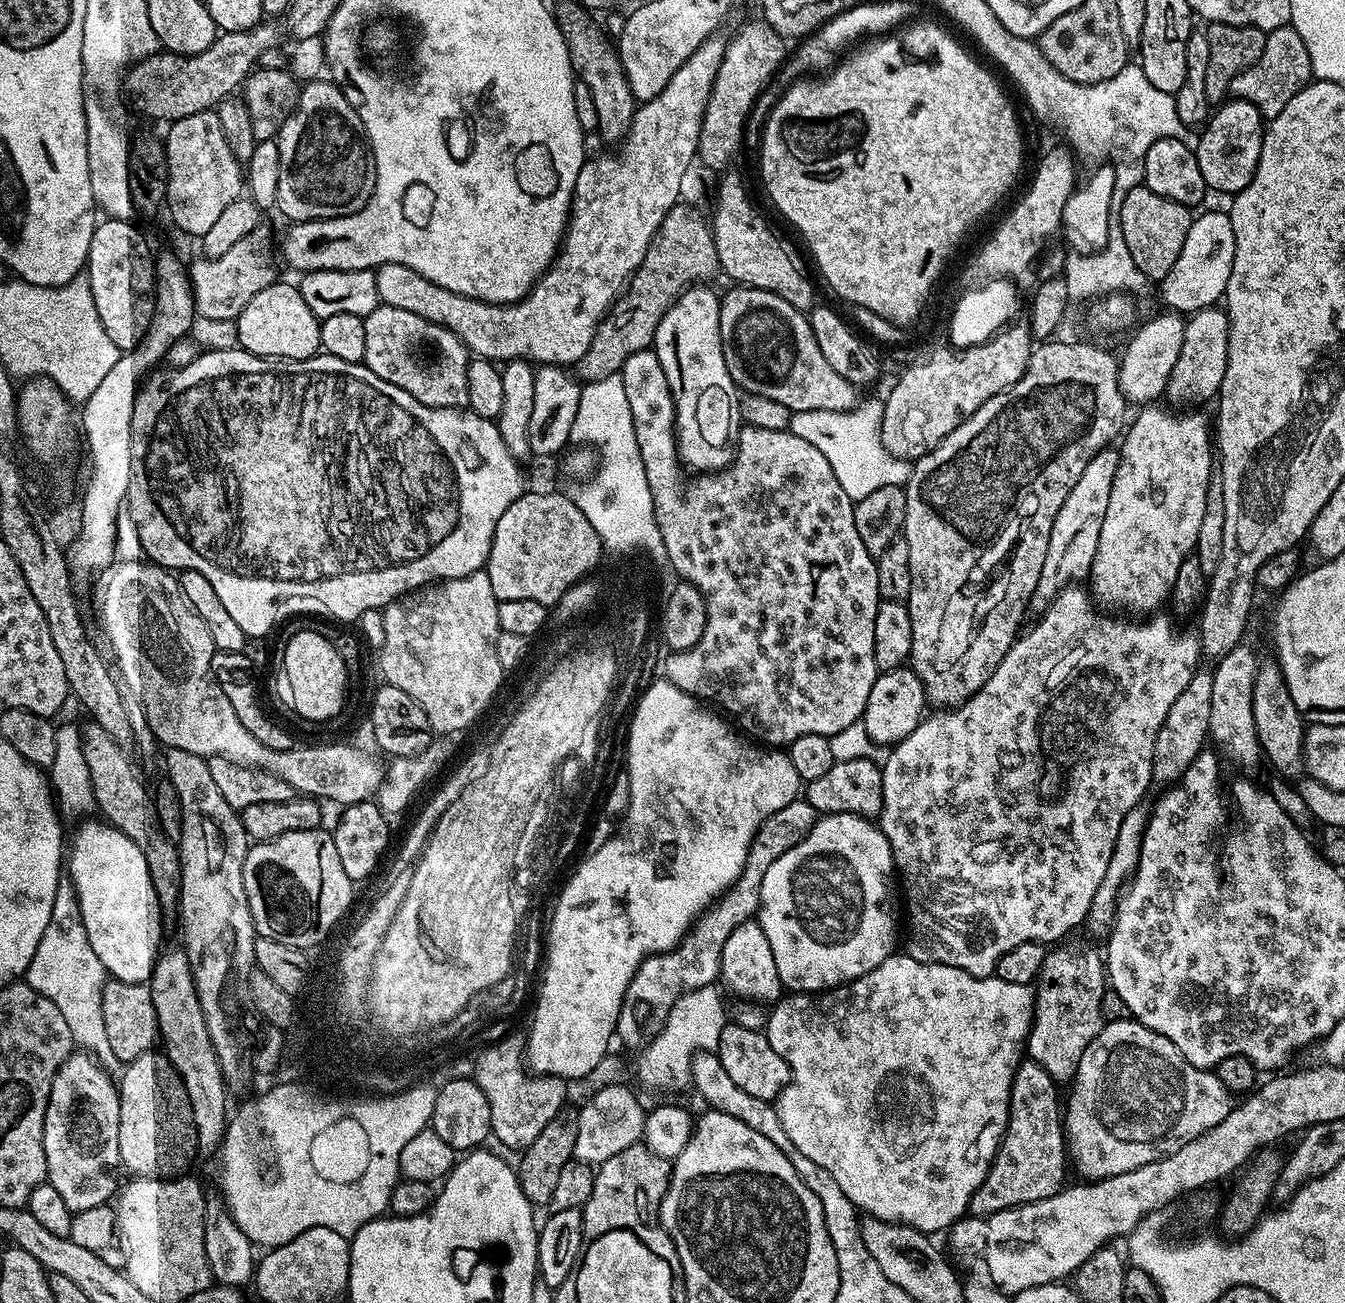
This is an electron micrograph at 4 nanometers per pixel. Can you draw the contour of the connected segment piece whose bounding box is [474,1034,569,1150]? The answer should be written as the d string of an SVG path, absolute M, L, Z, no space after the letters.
M516 1034L509 1035L509 1042L491 1051L481 1051L475 1057L474 1079L490 1102L492 1136L508 1148L528 1148L546 1130L546 1126L565 1107L569 1085L559 1076L533 1074L526 1067L526 1044Z

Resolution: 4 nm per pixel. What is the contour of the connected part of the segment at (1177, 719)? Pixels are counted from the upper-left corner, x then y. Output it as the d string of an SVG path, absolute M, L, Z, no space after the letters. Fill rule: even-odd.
M1197 670L1190 678L1190 686L1186 686L1186 690L1178 694L1174 706L1170 706L1170 714L1166 714L1166 722L1162 722L1162 730L1158 732L1158 742L1154 744L1152 778L1157 785L1160 783L1160 786L1171 786L1177 783L1194 758L1205 751L1206 741L1209 739L1208 723L1213 690L1214 678L1211 671Z

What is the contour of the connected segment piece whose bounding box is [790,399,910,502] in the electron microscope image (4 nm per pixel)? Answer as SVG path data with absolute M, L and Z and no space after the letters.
M879 399L868 400L846 412L838 410L802 410L790 416L790 431L798 434L806 442L818 446L822 454L826 454L826 462L830 462L830 470L834 470L834 478L846 490L853 500L866 498L873 490L881 486L904 486L908 482L909 461L900 460L886 446L882 446L880 423L884 413L884 405Z

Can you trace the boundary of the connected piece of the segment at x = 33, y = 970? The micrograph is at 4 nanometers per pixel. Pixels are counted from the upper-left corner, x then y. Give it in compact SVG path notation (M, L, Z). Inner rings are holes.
M61 879L54 894L54 910L50 910L50 922L42 933L42 942L38 942L38 950L34 950L34 958L26 973L26 983L38 990L42 998L50 998L50 1002L58 1006L62 1018L66 1018L66 1026L70 1026L73 1041L83 1051L91 1054L97 1064L112 1070L112 1067L117 1067L118 1061L106 1038L106 1022L102 1022L105 979L102 962L98 962L98 954L94 954L94 946L90 946L90 938L86 938L86 926L82 926L82 914L72 881Z

